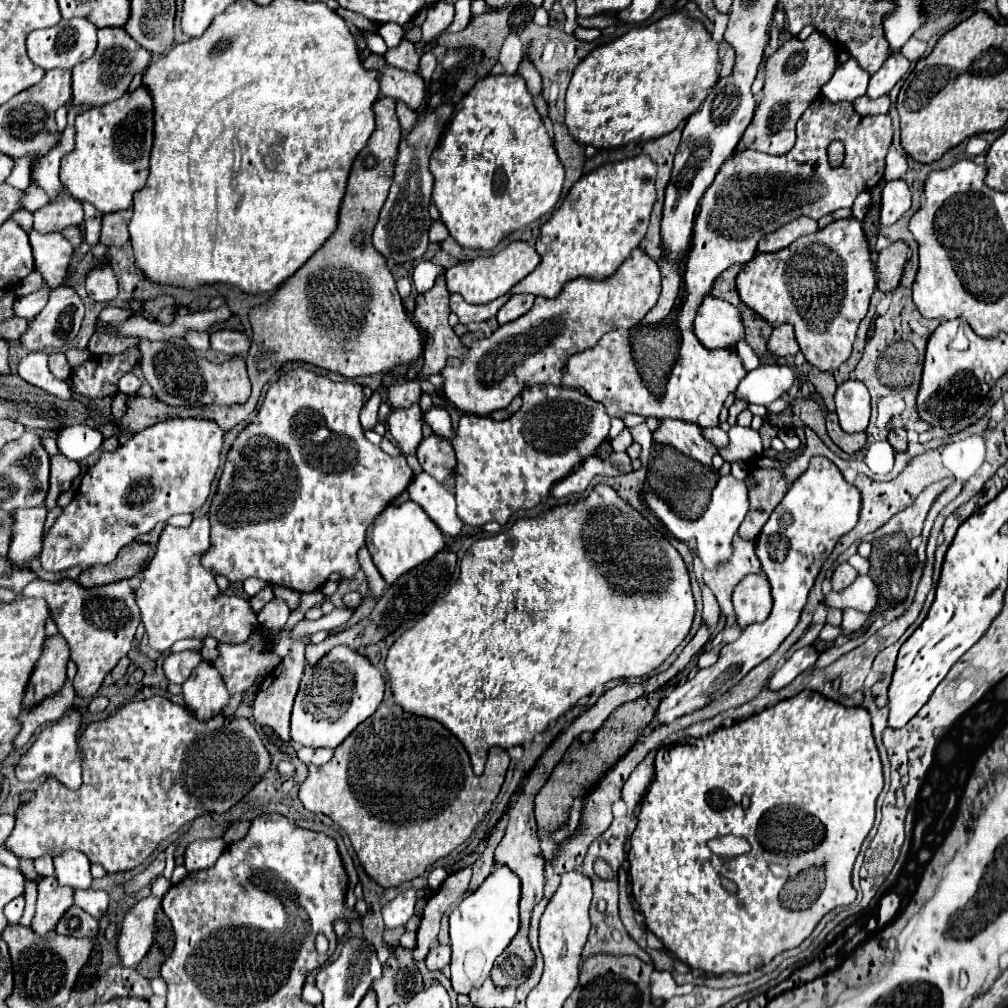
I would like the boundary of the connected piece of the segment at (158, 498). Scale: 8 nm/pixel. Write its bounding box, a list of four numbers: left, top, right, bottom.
[40,418,224,572]

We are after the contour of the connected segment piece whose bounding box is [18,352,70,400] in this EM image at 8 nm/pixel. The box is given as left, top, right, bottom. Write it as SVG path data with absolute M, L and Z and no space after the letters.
M34 352L34 354L28 354L26 358L22 358L22 362L18 364L18 374L26 382L46 390L48 394L54 394L64 400L70 398L70 386L52 376L52 372L48 370L48 356L44 352Z

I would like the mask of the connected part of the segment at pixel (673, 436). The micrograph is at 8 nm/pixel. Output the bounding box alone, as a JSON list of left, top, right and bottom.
[652,420,716,464]

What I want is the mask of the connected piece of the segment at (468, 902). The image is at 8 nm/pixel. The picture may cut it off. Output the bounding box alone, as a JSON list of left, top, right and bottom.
[450,866,520,994]

